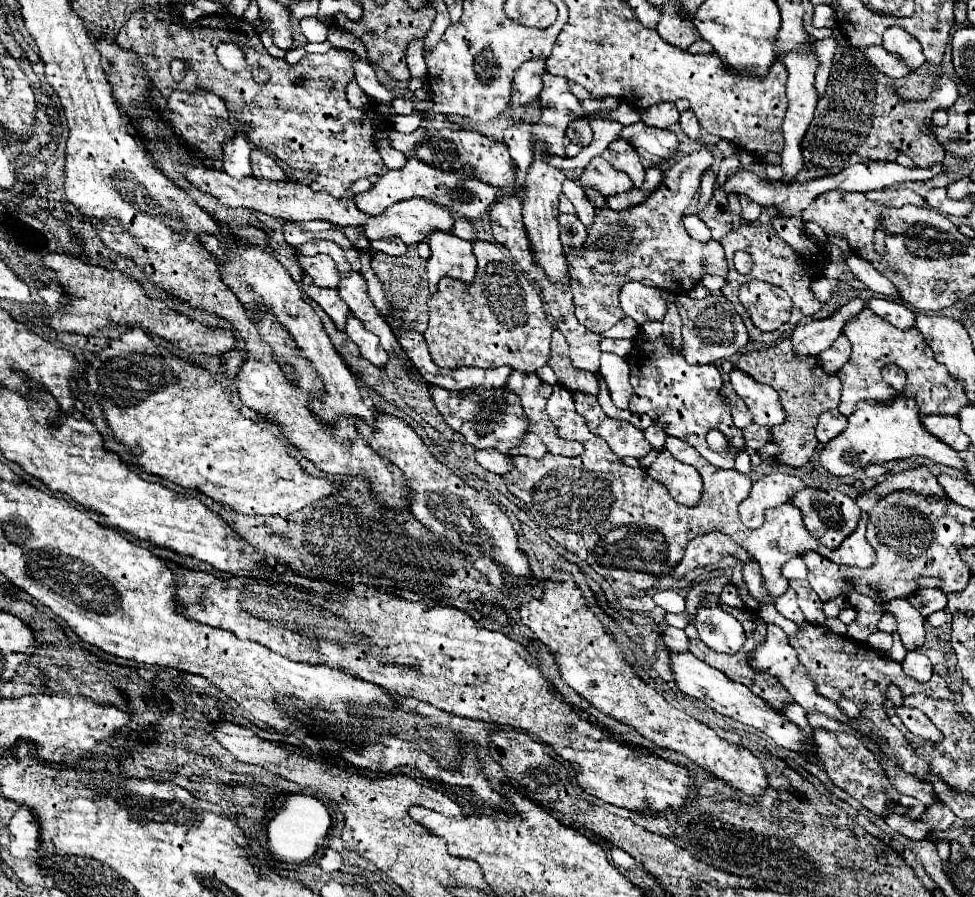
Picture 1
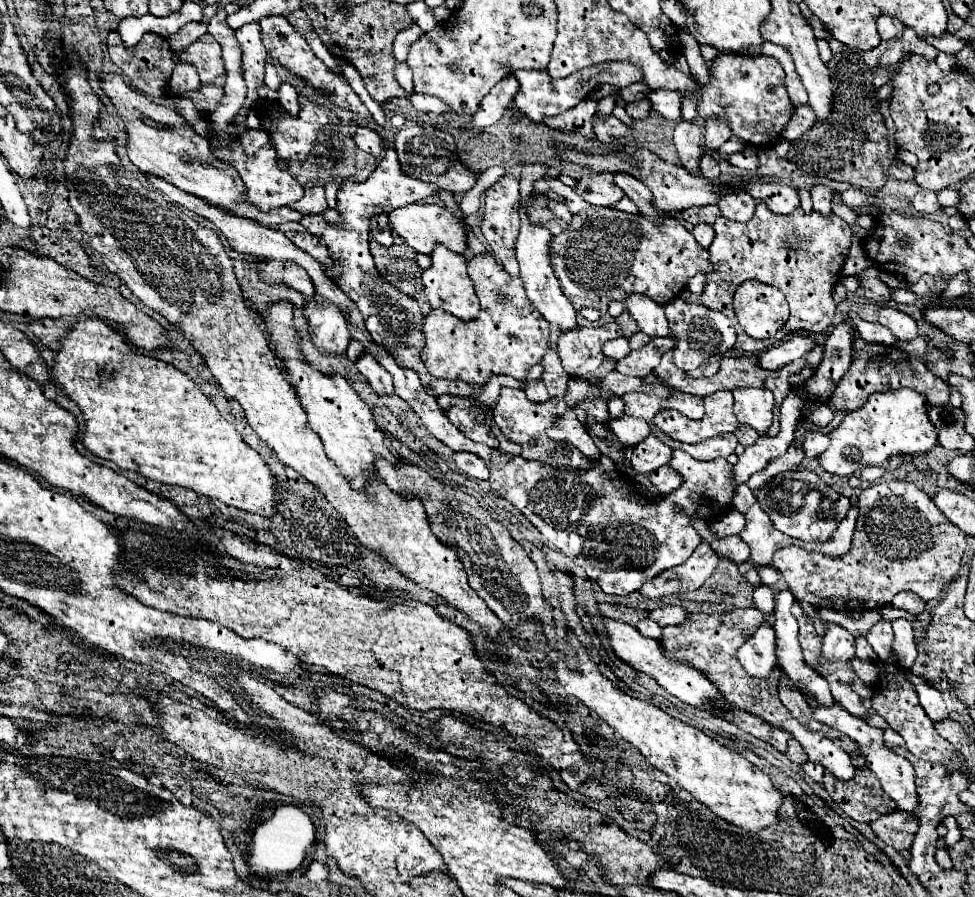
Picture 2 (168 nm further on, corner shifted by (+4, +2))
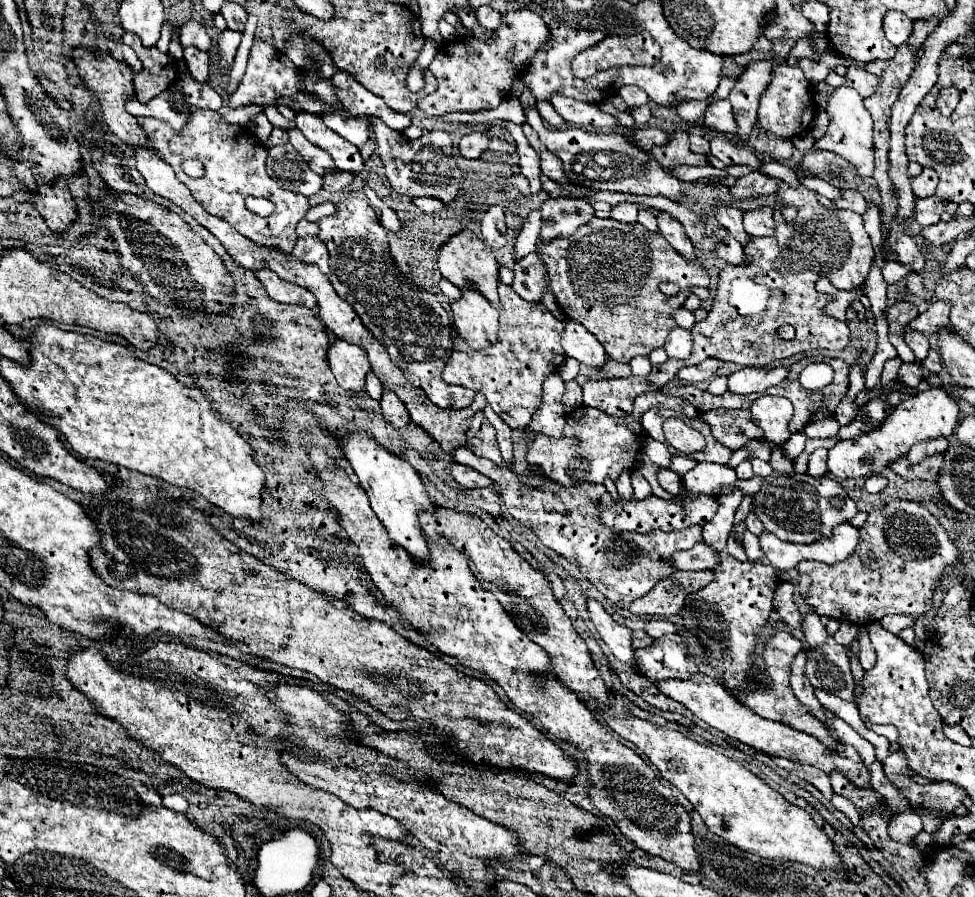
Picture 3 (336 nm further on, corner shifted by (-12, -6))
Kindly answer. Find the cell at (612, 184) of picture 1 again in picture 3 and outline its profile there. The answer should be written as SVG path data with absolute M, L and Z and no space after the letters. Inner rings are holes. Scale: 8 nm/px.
M628 202L612 208L612 218L618 220L618 222L624 222L624 224L634 224L636 214L638 214L638 208L634 204L628 204Z

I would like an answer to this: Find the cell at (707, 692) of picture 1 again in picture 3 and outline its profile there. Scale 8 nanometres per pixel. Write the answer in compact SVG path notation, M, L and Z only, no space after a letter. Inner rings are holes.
M588 598L586 600L586 608L590 614L592 624L596 626L600 638L604 640L604 644L610 648L610 652L622 660L624 664L634 666L634 648L632 648L632 630L626 626L620 626L612 620L612 616L602 608L602 604L598 604L596 600Z

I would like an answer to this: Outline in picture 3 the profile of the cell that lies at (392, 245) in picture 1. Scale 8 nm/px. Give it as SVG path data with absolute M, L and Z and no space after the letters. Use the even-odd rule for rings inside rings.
M382 208L382 212L380 212L380 224L386 230L390 230L390 232L396 232L400 228L400 220L398 220L396 212L390 210L390 208Z

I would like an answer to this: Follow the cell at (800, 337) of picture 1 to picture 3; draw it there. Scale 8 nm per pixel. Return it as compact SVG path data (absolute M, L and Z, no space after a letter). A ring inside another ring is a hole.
M742 368L728 376L728 392L732 394L752 394L766 392L770 386L780 384L788 376L788 368Z

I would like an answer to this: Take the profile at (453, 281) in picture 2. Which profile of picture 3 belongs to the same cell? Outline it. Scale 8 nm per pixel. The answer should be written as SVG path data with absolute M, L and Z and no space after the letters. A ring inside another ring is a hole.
M464 288L462 298L452 302L456 330L474 350L492 346L498 338L498 310L484 300L486 298L480 296L480 292Z

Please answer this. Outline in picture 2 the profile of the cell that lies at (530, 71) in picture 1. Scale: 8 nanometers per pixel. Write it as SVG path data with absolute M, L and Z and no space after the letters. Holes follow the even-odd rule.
M514 74L510 78L502 78L494 86L494 90L484 98L484 102L480 104L480 110L474 114L472 122L466 124L466 128L486 128L490 124L496 124L510 108L512 98L516 96L516 90L520 90L520 82L516 82Z

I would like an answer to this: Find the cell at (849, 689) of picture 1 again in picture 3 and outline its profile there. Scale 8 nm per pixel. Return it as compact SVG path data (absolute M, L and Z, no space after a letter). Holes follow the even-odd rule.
M810 612L810 614L804 616L804 620L802 620L802 632L804 632L804 638L806 638L806 642L808 642L810 648L822 646L826 628L820 622L820 616L816 612Z

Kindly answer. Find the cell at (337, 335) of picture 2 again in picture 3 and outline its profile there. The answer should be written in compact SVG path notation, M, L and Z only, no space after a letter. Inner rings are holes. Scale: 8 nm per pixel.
M334 340L328 350L330 368L344 390L362 392L366 384L366 374L372 370L368 366L368 358L360 346L352 346L344 340Z

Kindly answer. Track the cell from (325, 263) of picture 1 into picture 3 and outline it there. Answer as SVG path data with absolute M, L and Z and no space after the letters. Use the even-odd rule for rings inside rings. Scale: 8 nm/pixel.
M264 268L264 270L258 270L254 274L262 282L266 292L272 296L272 300L276 300L280 304L300 304L300 306L306 306L306 308L316 308L316 298L308 290L294 286L288 280L278 278L272 270Z

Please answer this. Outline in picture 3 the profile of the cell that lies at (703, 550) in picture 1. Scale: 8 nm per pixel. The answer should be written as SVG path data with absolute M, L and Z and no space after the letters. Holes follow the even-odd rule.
M712 570L700 572L674 572L662 578L646 596L632 602L628 612L632 616L674 616L680 612L686 594L700 590L712 582Z

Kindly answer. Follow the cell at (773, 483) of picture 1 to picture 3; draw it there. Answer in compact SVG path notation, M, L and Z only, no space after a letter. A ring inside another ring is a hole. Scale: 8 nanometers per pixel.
M698 542L692 550L672 554L674 570L712 570L716 564L718 564L718 554L704 542Z

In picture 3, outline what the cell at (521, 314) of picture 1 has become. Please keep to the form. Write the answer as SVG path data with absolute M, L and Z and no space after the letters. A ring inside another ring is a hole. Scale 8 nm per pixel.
M500 286L500 334L494 346L472 350L462 338L454 338L456 350L442 372L446 384L456 384L482 392L492 410L510 426L524 428L542 402L542 382L548 374L556 372L566 354L560 348L560 334L564 324L556 320L544 304L530 304L522 300L510 286Z

